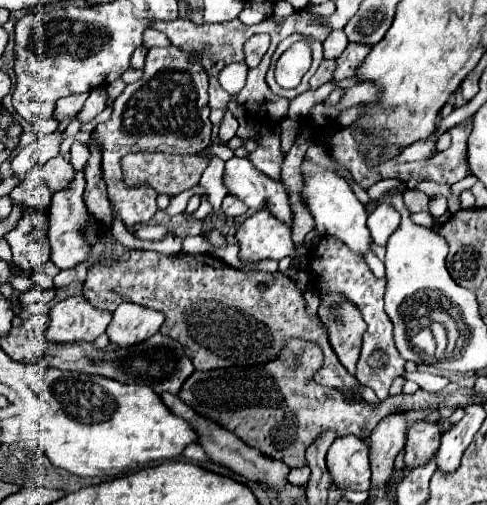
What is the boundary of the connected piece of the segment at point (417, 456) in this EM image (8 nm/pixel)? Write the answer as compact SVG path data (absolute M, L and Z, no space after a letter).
M418 420L408 430L408 440L404 446L404 468L418 468L426 464L426 460L432 460L432 456L438 450L440 440L440 426L428 424L426 420Z

